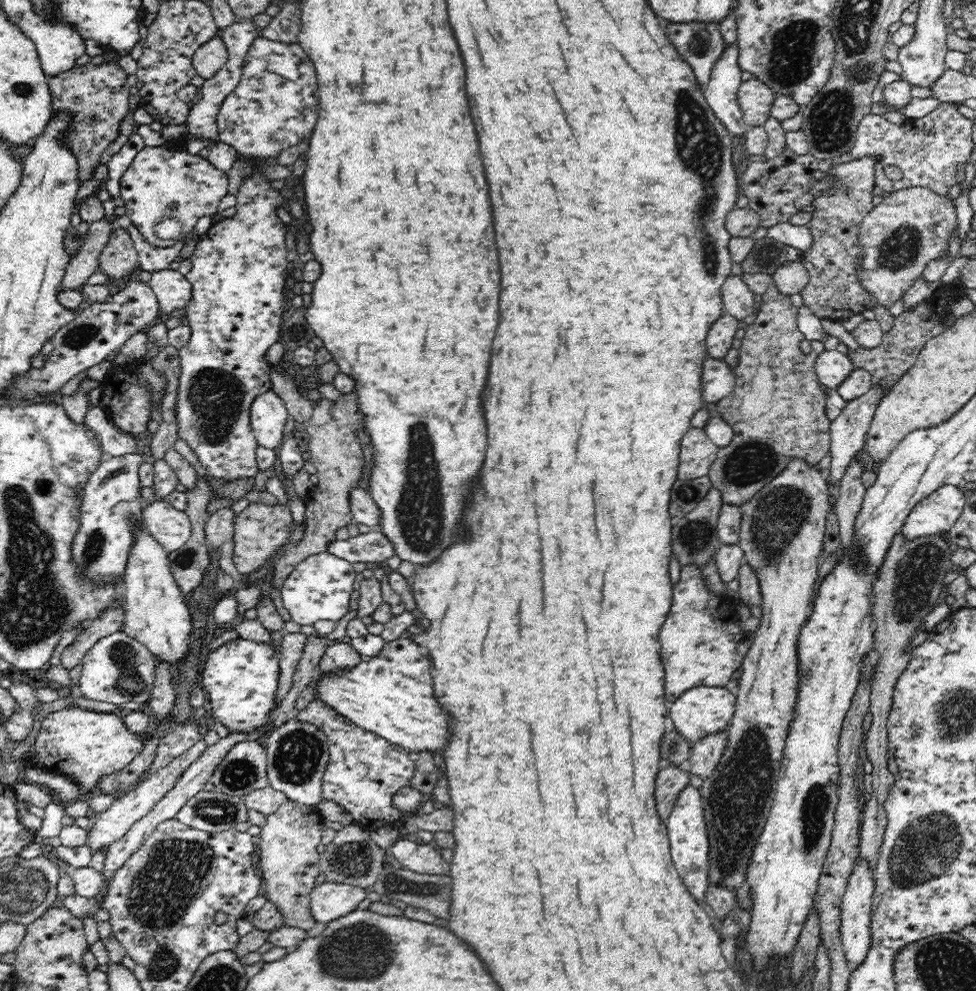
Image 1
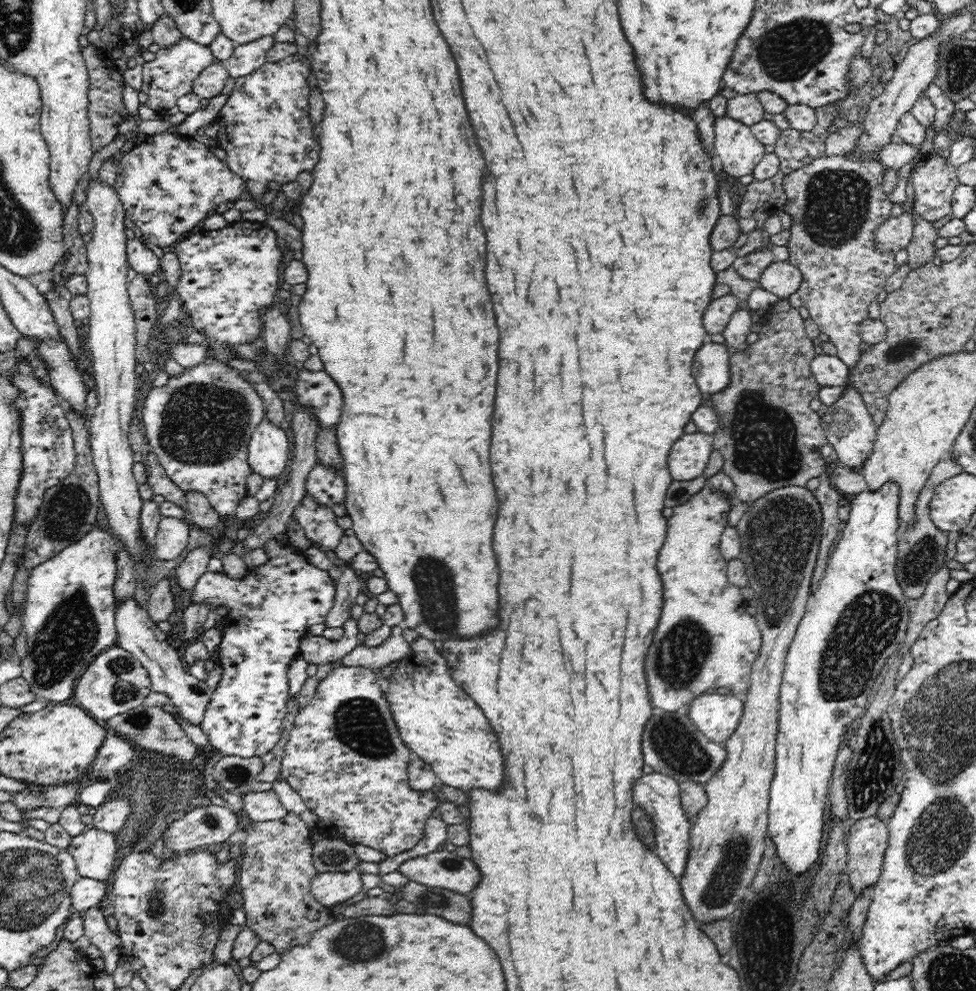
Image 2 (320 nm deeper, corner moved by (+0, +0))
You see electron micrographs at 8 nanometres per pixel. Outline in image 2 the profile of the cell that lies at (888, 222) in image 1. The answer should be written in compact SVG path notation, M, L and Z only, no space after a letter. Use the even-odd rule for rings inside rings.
M902 214L896 218L890 217L880 224L875 232L876 249L889 250L896 253L907 249L912 239L912 217Z

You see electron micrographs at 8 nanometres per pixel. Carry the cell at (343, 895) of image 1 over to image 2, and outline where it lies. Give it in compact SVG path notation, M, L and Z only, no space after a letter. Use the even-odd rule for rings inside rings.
M356 869L348 872L322 872L316 874L310 884L313 897L328 908L358 894L363 881Z

